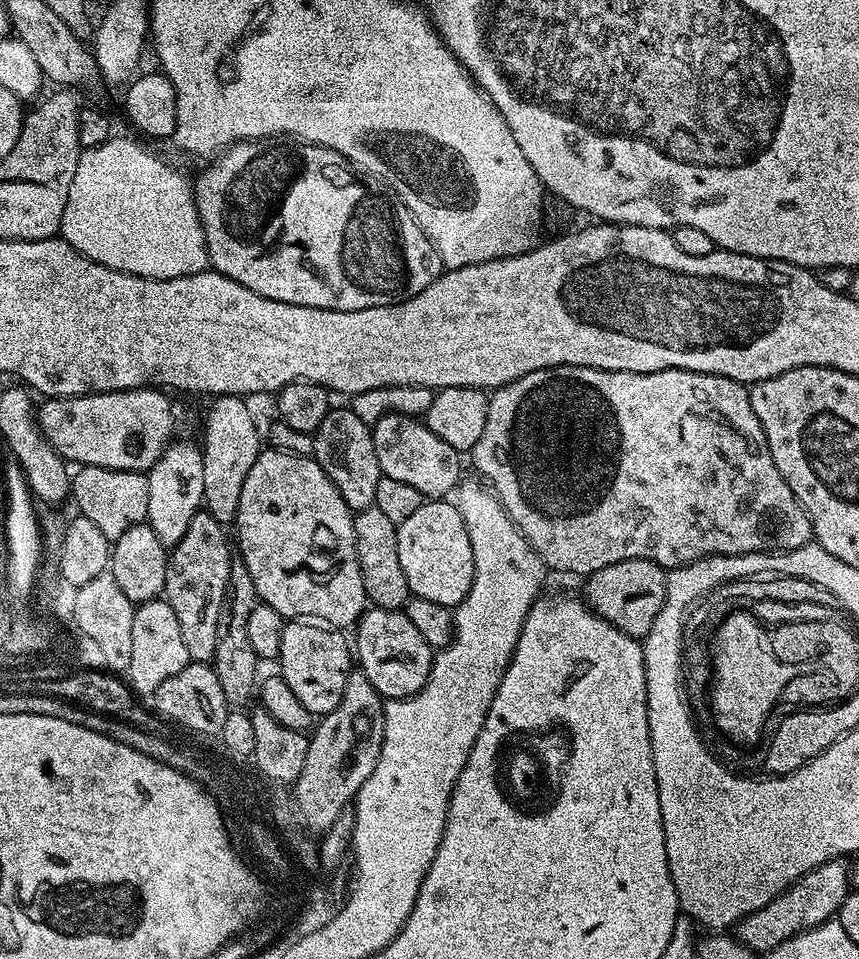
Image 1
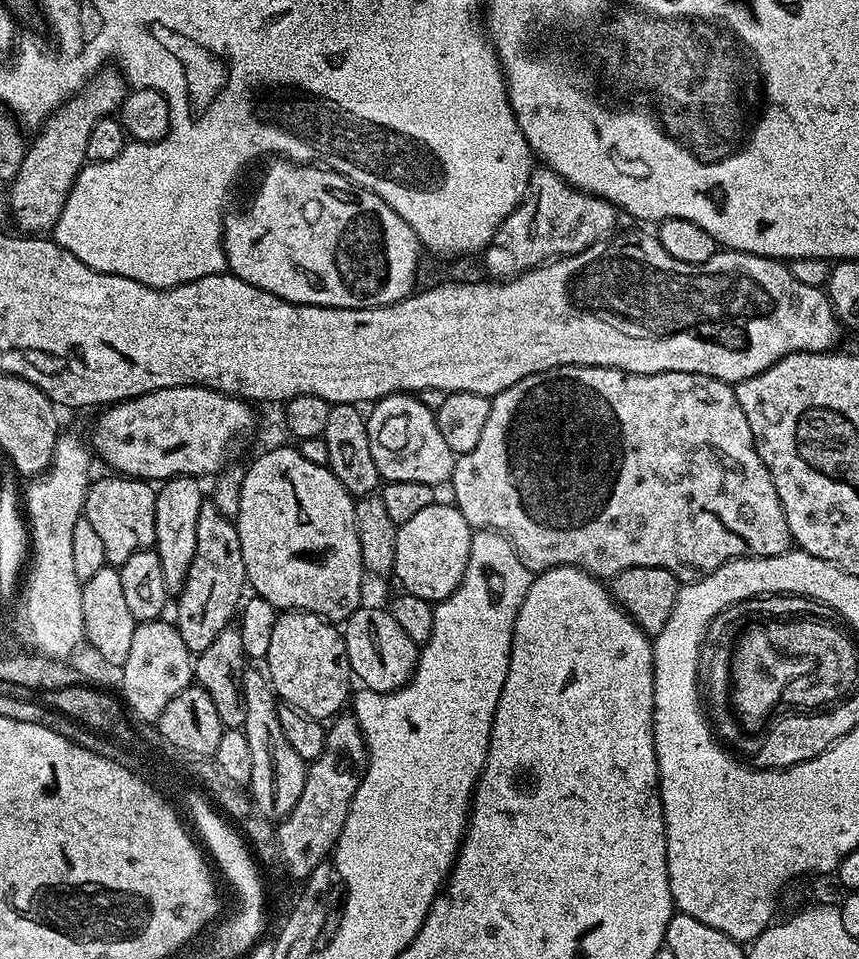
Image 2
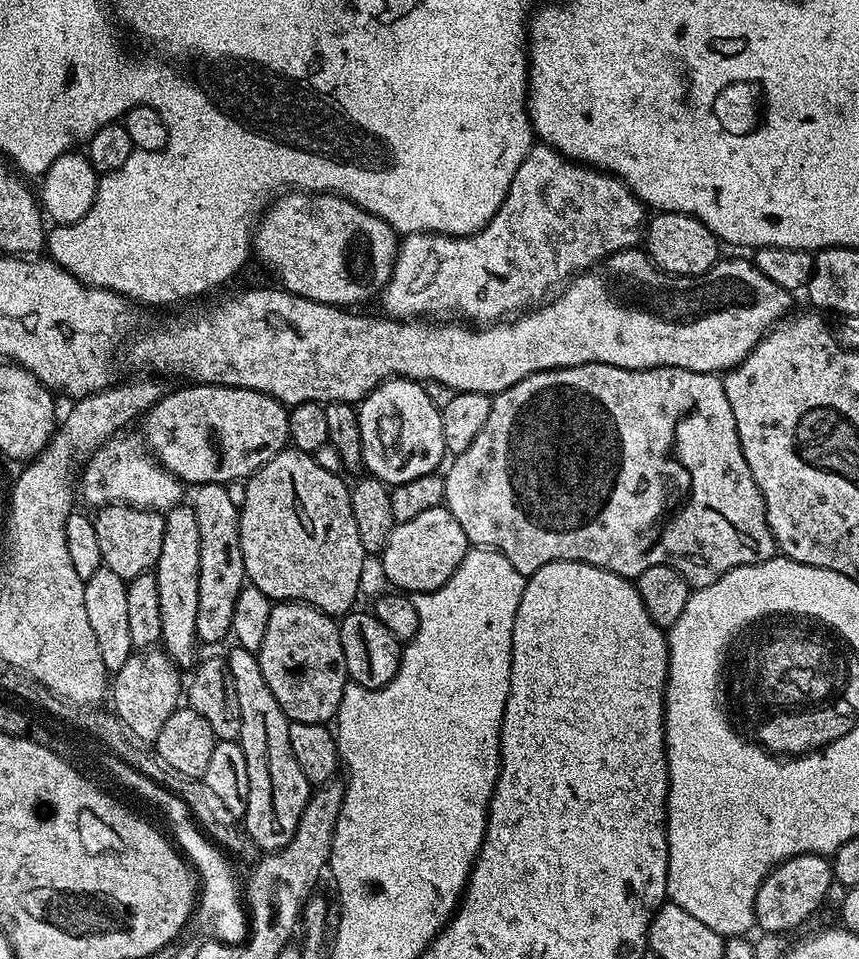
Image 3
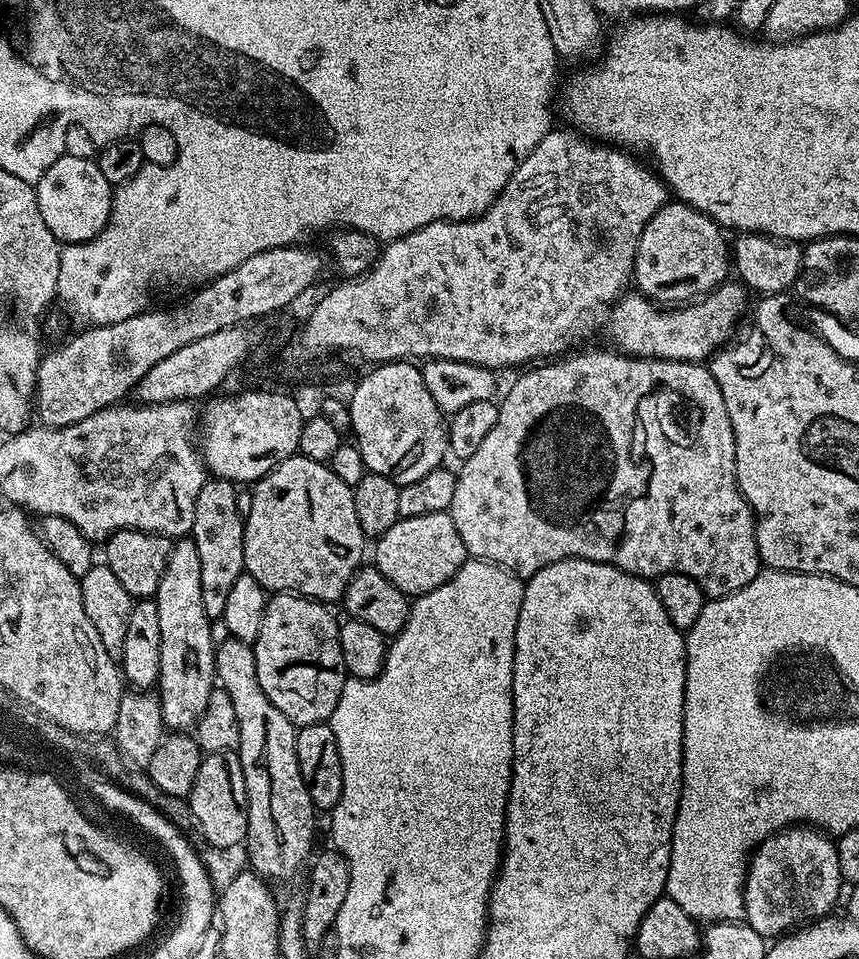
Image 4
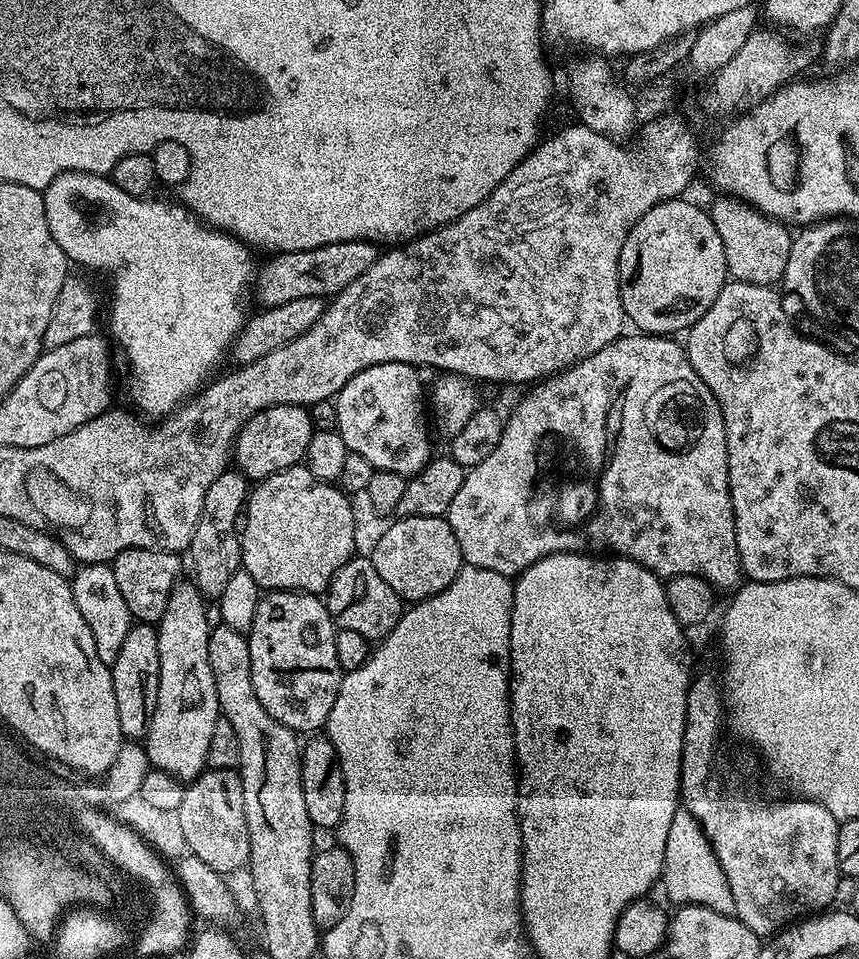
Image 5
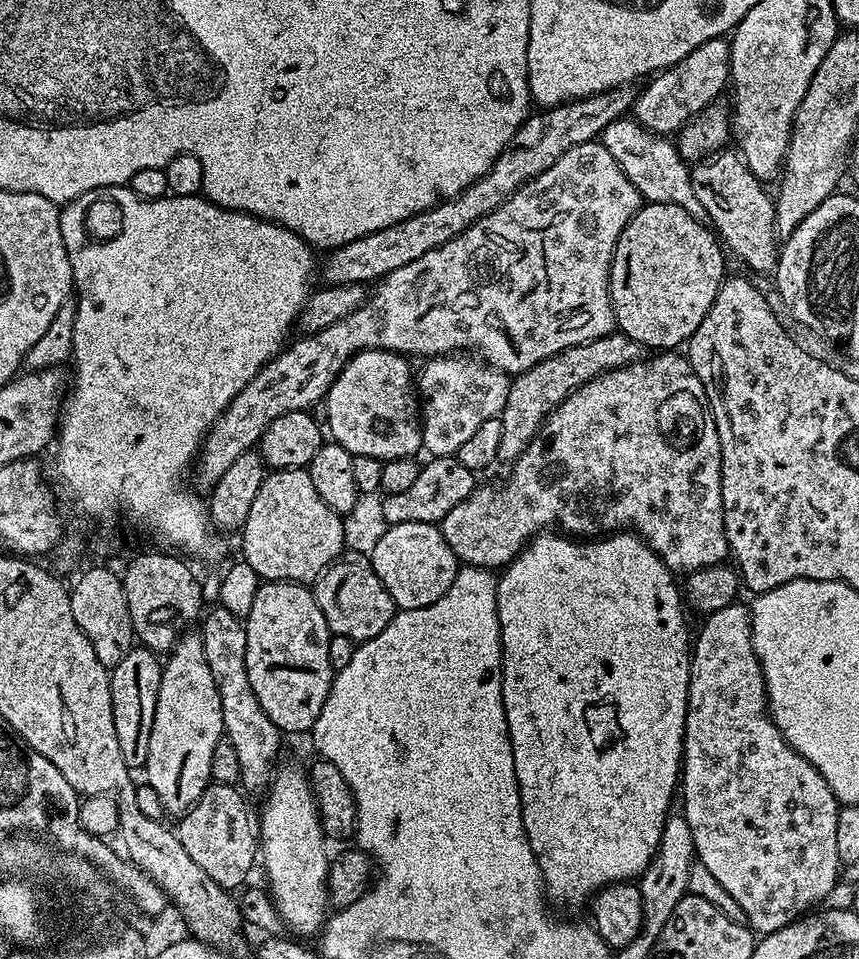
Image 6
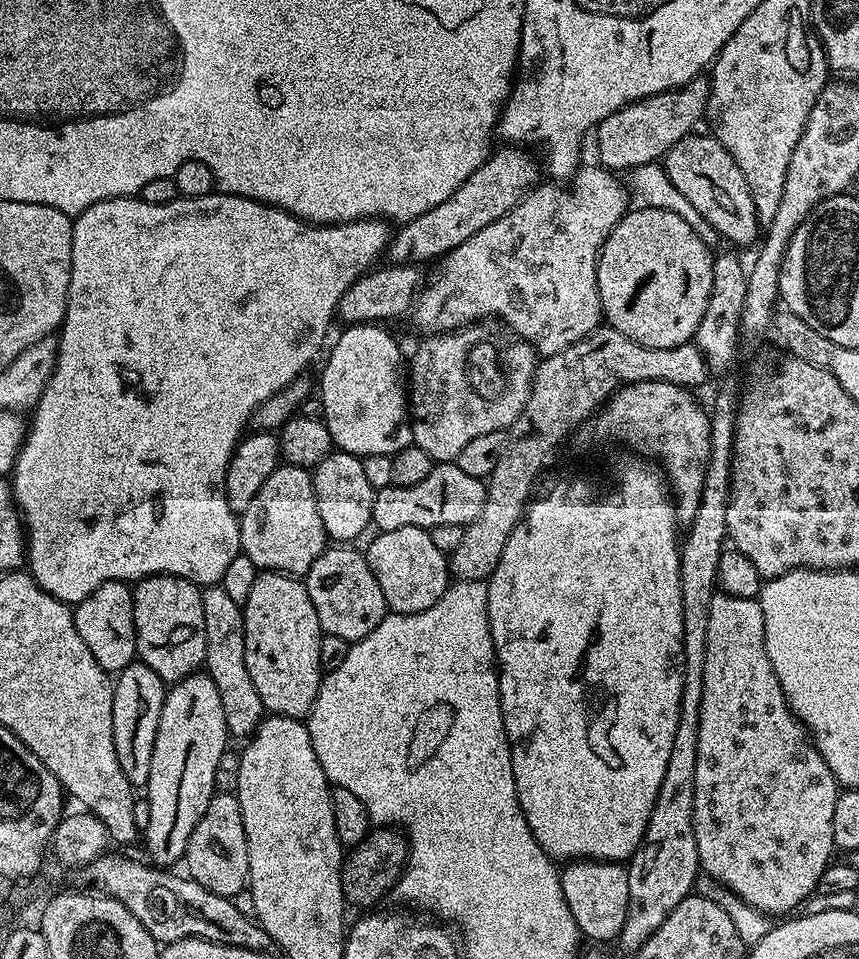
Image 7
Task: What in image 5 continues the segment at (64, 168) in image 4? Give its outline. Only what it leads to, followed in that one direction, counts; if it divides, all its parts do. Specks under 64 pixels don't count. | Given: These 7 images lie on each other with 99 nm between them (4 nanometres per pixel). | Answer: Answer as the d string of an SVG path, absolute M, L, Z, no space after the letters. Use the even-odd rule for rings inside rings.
M63 172L62 174L58 174L58 178L54 178L54 182L50 182L48 188L43 189L43 194L44 205L46 206L46 223L50 226L50 234L54 234L54 242L58 242L58 246L62 246L62 250L67 254L69 261L71 261L73 265L81 264L84 268L93 268L96 272L105 272L105 274L108 275L109 282L112 283L112 301L110 301L109 304L106 304L106 316L108 312L108 328L112 331L113 336L111 336L111 339L114 341L114 344L114 339L116 339L117 346L124 351L124 356L128 359L129 398L141 408L139 411L148 418L163 418L167 416L169 412L175 412L179 405L191 400L197 392L205 387L206 381L209 379L208 372L213 371L212 373L215 373L217 371L215 368L219 366L220 359L222 359L223 356L227 357L229 355L233 342L236 341L237 336L240 335L246 323L246 313L244 314L244 295L246 295L247 292L249 295L250 285L253 283L254 277L258 271L258 264L255 264L255 262L252 261L253 249L245 244L244 241L239 240L237 236L232 235L231 232L222 232L219 228L209 228L200 217L189 212L188 209L184 207L183 203L175 202L176 204L163 204L160 200L152 200L153 198L131 196L130 194L126 194L126 190L118 190L118 186L114 186L114 182L108 176L95 176L89 172Z

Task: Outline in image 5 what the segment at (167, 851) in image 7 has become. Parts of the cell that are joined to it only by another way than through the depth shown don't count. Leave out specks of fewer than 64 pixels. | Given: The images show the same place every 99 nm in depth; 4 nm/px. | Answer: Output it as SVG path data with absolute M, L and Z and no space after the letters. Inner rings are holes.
M177 583L176 589L170 594L170 602L166 602L166 614L162 616L156 628L160 663L158 702L154 706L154 718L150 718L150 726L142 747L148 753L148 763L153 769L169 772L181 782L191 782L205 771L210 737L214 734L214 726L222 719L222 713L218 702L218 690L214 690L214 674L208 653L210 623L208 624L208 608L204 605L207 604L206 598L195 583L184 583Z

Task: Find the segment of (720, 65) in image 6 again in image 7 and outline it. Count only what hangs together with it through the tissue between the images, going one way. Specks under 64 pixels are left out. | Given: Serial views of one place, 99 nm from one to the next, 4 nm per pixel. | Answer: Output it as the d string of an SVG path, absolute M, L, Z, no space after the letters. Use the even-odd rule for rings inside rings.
M697 78L672 92L647 96L607 116L594 132L599 163L617 174L624 174L643 164L663 161L667 152L680 139L691 135L699 120L701 123L705 119L708 86L707 79Z

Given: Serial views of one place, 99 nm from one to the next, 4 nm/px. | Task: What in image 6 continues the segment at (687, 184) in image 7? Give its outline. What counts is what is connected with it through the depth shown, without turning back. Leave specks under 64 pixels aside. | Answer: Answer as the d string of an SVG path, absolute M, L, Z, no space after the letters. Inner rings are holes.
M724 150L691 167L696 198L707 212L711 227L723 245L756 274L775 271L779 260L780 240L776 235L776 208L763 183L737 153Z

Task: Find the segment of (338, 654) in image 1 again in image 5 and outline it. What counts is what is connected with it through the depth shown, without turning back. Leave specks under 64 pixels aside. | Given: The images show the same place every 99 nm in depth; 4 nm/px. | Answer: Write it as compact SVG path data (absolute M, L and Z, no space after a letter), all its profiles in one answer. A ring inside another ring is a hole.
M272 590L258 602L252 629L246 633L254 694L266 706L266 714L297 734L319 733L334 710L342 675L338 650L334 650L337 631L319 595Z

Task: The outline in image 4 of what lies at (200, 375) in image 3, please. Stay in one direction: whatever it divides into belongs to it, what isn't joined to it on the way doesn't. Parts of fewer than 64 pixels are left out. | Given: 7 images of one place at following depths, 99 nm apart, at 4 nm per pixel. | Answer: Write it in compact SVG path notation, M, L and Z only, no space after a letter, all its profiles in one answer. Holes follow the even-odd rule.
M725 282L718 285L717 288L712 289L711 292L706 296L699 297L695 303L689 302L683 306L673 307L671 310L662 310L661 305L651 301L647 296L643 294L635 294L636 296L628 296L629 294L621 295L620 299L615 304L611 305L610 311L606 316L606 324L608 320L608 332L612 335L612 340L617 349L623 352L625 356L638 356L646 360L691 360L693 362L704 362L709 359L717 350L724 347L725 344L729 343L733 339L732 331L736 328L736 323L740 320L740 315L747 313L750 308L750 300L748 304L748 296L750 296L749 289L740 282Z

